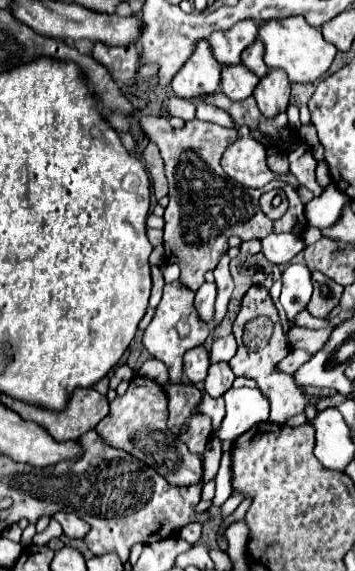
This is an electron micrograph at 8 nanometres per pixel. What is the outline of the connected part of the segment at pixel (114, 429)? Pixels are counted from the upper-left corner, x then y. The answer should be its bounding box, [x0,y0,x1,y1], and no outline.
[95,375,201,487]

